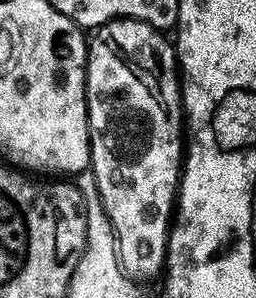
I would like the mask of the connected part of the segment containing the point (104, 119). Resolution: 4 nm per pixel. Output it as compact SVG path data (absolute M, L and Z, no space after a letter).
M118 18L108 20L92 33L87 44L87 59L85 61L85 97L89 111L89 159L91 161L91 175L97 184L97 193L101 199L103 210L113 227L113 234L117 237L117 257L121 260L121 269L132 280L146 282L152 276L160 277L165 267L165 248L169 244L169 230L175 215L175 201L179 191L181 169L183 167L183 109L181 107L181 82L179 79L179 65L172 43L164 40L158 29L144 24L141 20Z

